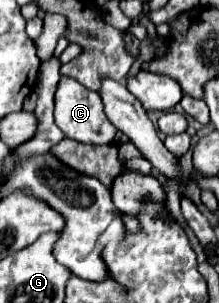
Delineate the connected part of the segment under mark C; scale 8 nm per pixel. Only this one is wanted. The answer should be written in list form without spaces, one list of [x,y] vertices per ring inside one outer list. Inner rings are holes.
[[[61,77],[57,93],[55,93],[55,123],[59,129],[69,137],[79,143],[89,143],[89,145],[107,145],[115,139],[115,125],[107,119],[103,111],[103,101],[95,91],[89,91],[81,83],[77,83],[71,77]]]

